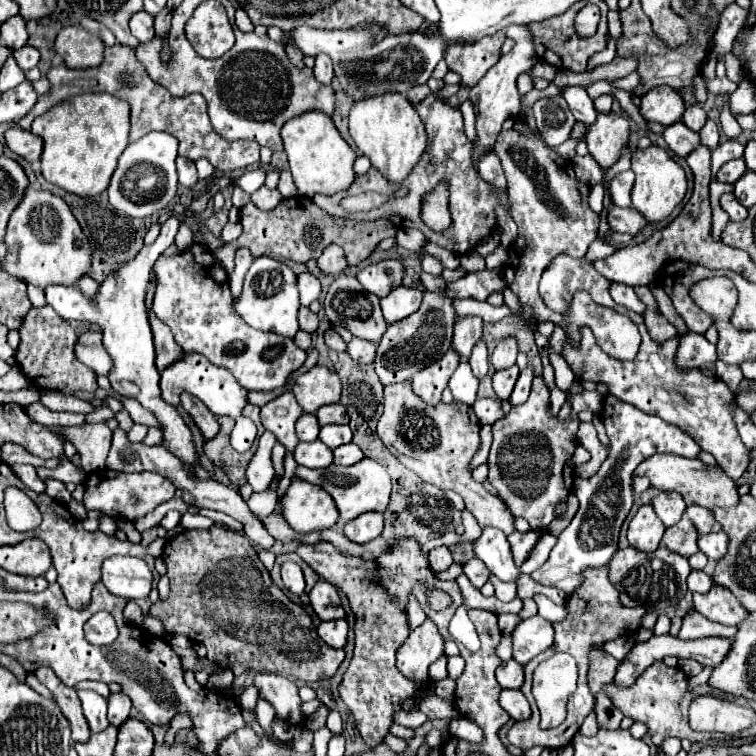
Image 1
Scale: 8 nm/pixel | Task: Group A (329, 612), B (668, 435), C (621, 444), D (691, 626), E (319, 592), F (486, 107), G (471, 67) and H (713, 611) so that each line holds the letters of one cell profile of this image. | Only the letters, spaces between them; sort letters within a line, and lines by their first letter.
A E
B C
D
F
G
H

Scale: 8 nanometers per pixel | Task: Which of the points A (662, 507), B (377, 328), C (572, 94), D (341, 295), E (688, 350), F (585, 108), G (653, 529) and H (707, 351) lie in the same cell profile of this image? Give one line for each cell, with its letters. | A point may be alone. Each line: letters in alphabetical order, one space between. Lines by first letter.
A
B D
C F
E H
G

